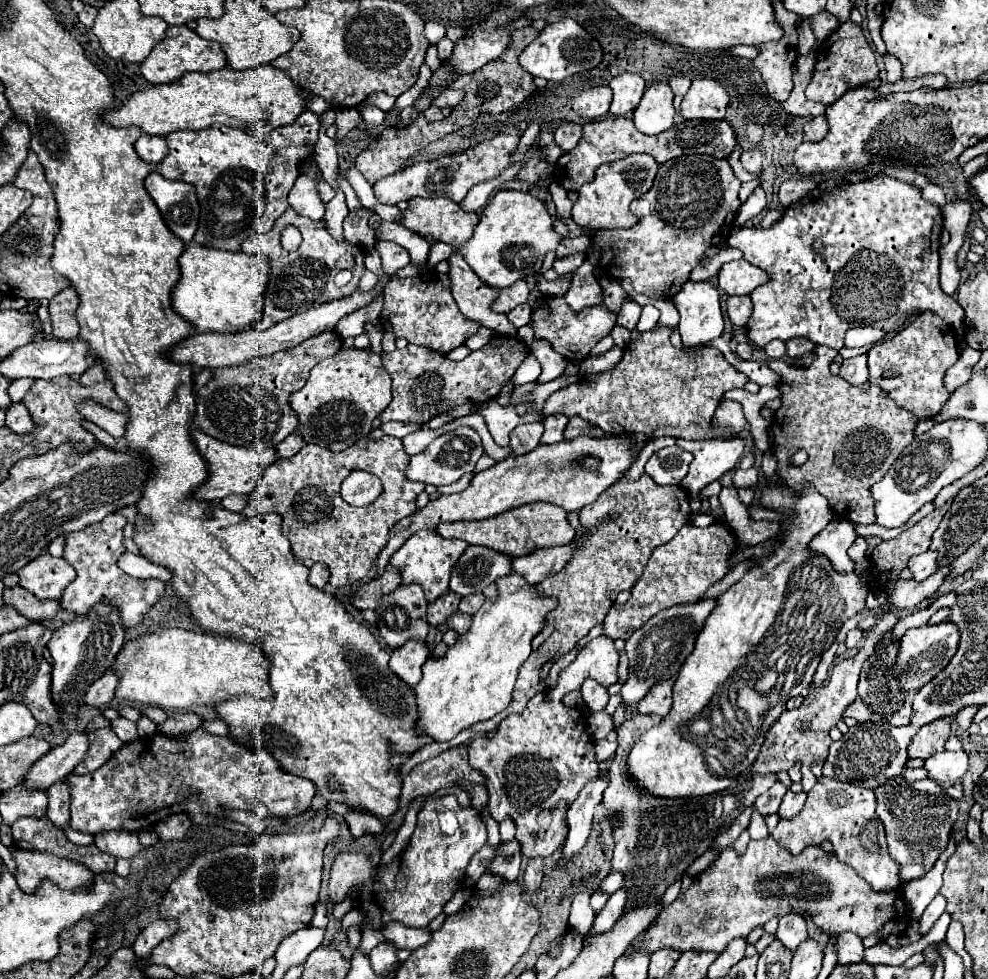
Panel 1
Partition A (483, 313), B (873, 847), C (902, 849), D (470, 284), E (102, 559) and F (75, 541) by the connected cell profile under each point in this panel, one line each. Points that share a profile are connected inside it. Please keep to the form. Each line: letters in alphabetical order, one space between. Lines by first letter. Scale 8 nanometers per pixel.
A D
B
C
E F

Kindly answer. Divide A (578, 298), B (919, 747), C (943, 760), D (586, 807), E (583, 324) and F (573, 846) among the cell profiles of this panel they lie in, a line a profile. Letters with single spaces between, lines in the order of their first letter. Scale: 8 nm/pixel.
A
B
C
D F
E

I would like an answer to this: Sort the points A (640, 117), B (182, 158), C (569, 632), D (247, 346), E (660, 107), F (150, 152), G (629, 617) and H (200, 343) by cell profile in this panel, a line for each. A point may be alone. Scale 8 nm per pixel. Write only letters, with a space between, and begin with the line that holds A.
A E
B
C
D H
F
G

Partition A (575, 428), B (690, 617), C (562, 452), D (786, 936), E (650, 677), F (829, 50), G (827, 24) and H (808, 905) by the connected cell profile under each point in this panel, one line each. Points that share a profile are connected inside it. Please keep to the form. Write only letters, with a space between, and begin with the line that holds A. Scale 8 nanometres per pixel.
A
B E
C
D
F
G
H

